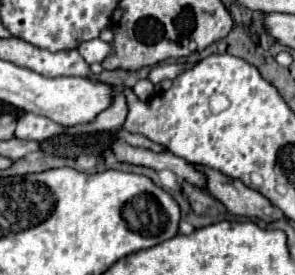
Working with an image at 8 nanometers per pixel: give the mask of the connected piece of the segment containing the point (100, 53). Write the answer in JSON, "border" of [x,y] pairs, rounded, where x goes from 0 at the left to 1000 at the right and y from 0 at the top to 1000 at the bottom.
{"border":[[[339,142],[285,149],[264,164],[264,193],[285,207],[292,229],[339,229],[366,193],[373,193],[373,156],[353,156]]]}

